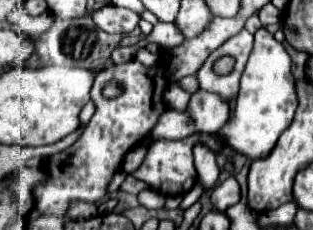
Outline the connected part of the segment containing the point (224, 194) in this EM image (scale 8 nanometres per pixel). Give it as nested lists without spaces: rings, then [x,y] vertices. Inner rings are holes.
[[[230,176],[220,186],[216,186],[210,194],[210,200],[212,200],[214,208],[220,212],[226,212],[226,208],[234,206],[240,200],[240,186],[238,186],[236,178]]]

